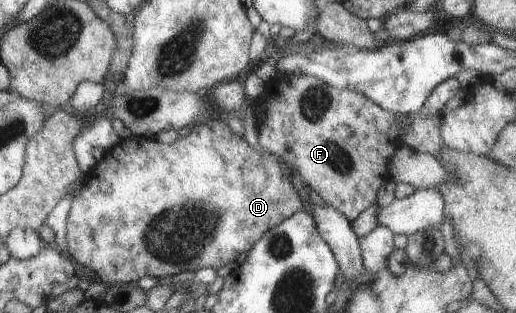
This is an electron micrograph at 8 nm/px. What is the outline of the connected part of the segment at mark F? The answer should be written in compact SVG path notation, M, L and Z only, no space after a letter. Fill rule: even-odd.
M291 76L278 85L264 84L262 92L252 109L256 117L258 145L290 165L325 205L342 213L349 222L375 203L380 185L388 180L388 159L392 157L400 141L416 153L430 154L435 158L440 147L444 146L439 133L440 115L420 117L416 111L412 115L404 115L407 123L402 124L396 119L399 115L374 105L359 93L350 89L334 89L316 77Z

